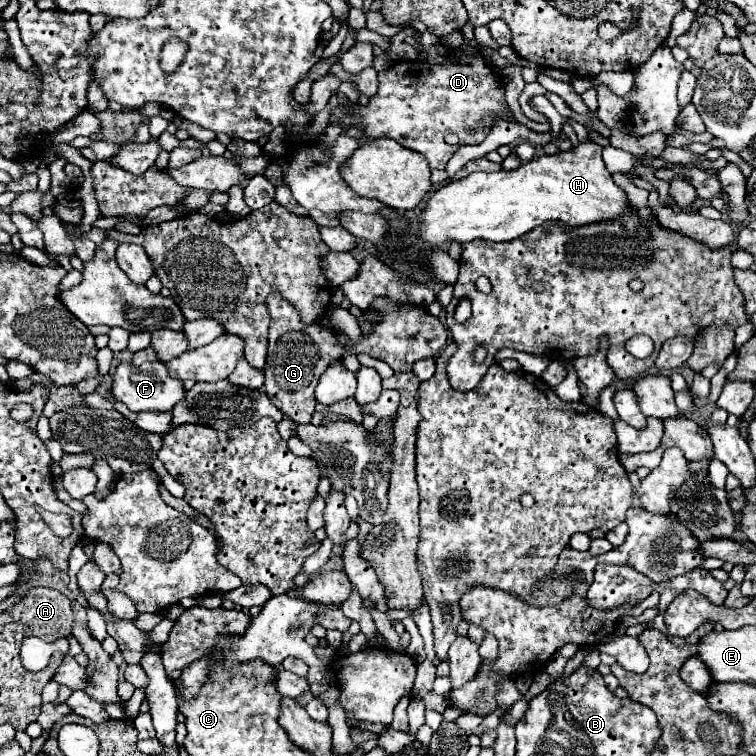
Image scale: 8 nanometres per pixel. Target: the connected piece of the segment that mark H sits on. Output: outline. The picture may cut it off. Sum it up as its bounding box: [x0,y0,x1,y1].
[419,139,629,247]

